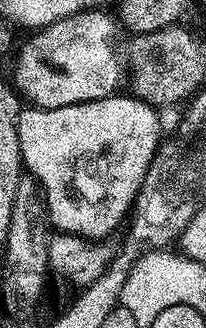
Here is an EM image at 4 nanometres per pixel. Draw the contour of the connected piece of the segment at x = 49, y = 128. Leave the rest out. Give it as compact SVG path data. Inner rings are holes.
M136 96L121 97L67 108L19 110L21 161L43 195L54 231L84 240L105 240L132 211L163 133L154 107Z

